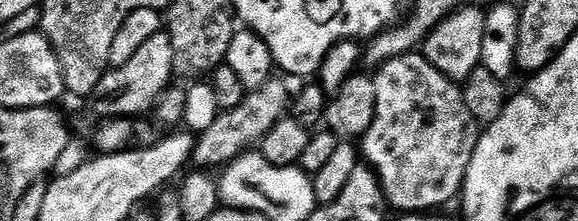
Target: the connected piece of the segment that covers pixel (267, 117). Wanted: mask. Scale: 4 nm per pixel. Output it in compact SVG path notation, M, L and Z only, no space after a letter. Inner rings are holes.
M271 76L260 88L249 91L245 100L236 104L236 108L221 111L212 128L201 131L194 148L193 165L198 168L222 168L234 159L241 158L243 154L253 151L268 136L268 132L272 132L274 125L281 118L287 117L288 107L292 102L292 90L281 80L283 81L281 77Z

